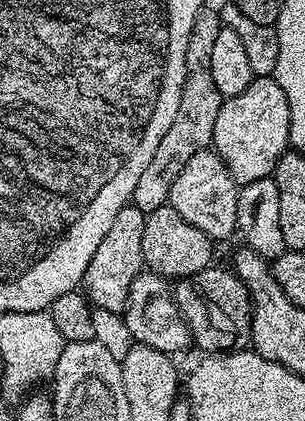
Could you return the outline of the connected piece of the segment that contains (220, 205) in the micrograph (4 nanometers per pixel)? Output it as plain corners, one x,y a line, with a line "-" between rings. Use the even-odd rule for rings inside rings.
209,149
194,153
182,173
178,173
170,189
168,206
173,207
185,221
190,221
194,229
202,229
209,239
219,241
237,234
239,196
238,184
230,177
222,157

